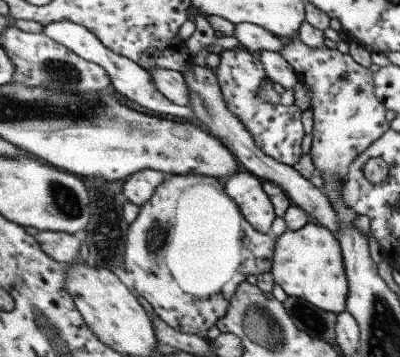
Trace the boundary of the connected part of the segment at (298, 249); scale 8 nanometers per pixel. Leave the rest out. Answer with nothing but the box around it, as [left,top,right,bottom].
[270,221,348,312]

